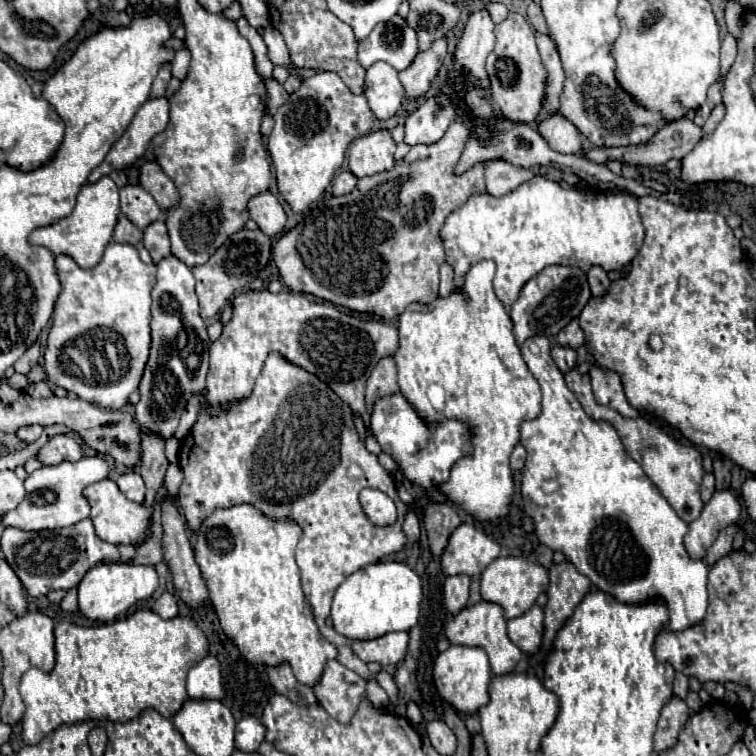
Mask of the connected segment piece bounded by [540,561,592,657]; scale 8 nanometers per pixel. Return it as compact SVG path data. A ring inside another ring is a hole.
M562 561L550 567L550 587L546 591L548 603L544 607L544 645L540 657L544 657L544 653L552 647L556 631L572 615L574 607L582 601L590 587L590 579L580 573L572 563Z

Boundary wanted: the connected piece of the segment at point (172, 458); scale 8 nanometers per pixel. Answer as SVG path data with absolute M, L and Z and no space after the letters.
M172 437L166 441L166 457L170 464L178 463L180 445L181 442L175 437Z

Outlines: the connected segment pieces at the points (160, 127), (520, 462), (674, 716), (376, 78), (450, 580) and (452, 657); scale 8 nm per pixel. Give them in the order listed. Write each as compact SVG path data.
M166 97L148 99L132 119L126 133L112 145L104 161L90 173L88 183L98 181L102 175L108 175L112 169L122 169L132 165L142 157L150 139L168 127L170 119L170 101Z
M518 443L518 445L514 447L512 455L510 455L510 467L512 467L512 471L514 471L514 473L520 473L522 467L524 467L525 461L526 451L524 451L524 447Z
M672 697L670 703L662 709L658 727L654 733L654 751L656 753L664 753L676 745L676 739L678 739L680 731L686 727L688 717L690 717L688 705L682 699Z
M378 61L366 69L366 91L364 91L372 113L378 119L390 119L400 109L404 99L404 87L398 79L398 71Z
M454 575L446 577L444 583L444 605L450 613L458 613L468 603L468 591L470 591L470 577L466 575Z
M450 645L442 651L434 663L434 685L438 693L454 705L462 713L476 713L482 705L488 703L488 681L492 677L492 669L488 663L488 655L482 647L468 645Z

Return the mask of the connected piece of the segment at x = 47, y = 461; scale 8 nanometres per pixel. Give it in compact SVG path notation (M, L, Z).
M56 435L38 451L36 457L44 465L60 465L64 461L78 461L82 457L82 449L70 435Z

